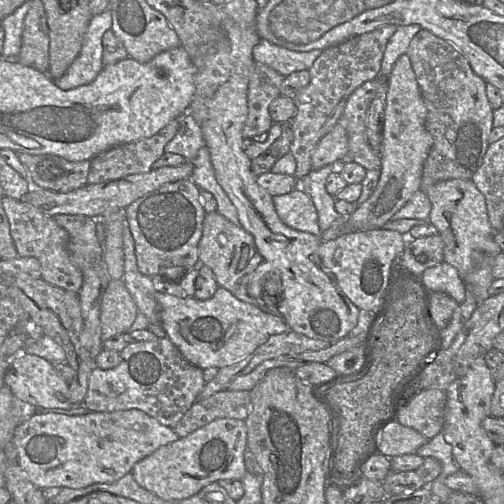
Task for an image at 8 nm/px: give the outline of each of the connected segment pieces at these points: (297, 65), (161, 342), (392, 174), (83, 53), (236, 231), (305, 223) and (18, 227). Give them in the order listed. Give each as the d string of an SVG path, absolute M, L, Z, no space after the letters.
M260 39L252 50L252 56L255 63L265 64L286 77L293 72L309 70L322 51L296 52Z
M168 337L153 341L130 342L119 355L120 362L116 367L107 370L94 367L91 371L83 401L83 405L90 411L114 412L138 409L162 425L172 428L198 400L206 383L203 379L203 370L188 362Z
M401 55L387 78L388 90L384 108L380 177L371 196L357 206L346 219L346 230L365 231L382 228L420 190L424 162L433 145L427 131L426 106L409 57Z
M107 9L99 15L92 16L83 37L81 50L67 71L53 82L61 90L71 90L93 82L103 69L104 33L111 30L112 15Z
M217 211L205 214L198 244L198 258L200 265L212 271L217 284L231 293L236 290L243 276L253 272L264 261L257 250L253 236Z
M295 188L287 194L273 196L273 204L284 224L320 237L317 211L306 193Z
M4 196L2 205L18 255L36 258L41 264L41 279L46 283L78 293L83 284L83 274L72 261L68 251L69 235L67 231L60 227L53 217L45 215L30 203Z

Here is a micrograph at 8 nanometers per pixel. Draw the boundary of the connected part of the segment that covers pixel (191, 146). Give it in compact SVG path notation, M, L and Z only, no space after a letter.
M186 112L179 118L177 134L170 140L164 149L164 153L174 153L183 156L187 162L191 162L198 151L205 146L205 140L200 125Z

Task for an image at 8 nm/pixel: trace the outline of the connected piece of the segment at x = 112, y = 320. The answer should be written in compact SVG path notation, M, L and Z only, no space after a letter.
M111 280L100 305L101 340L130 331L138 313L122 280Z

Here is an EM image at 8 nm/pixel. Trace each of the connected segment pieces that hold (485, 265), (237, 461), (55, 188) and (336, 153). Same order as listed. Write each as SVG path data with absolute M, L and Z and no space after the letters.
M451 179L438 182L427 190L426 195L431 202L429 221L437 228L444 242L443 260L457 269L466 289L473 293L478 305L490 297L489 287L494 280L493 261L495 256L502 252L494 241L494 230L488 219L485 198L472 179Z
M219 418L160 447L137 462L130 473L142 488L161 499L187 499L212 482L223 479L241 480L247 472L244 463L246 448L247 430L244 420Z
M17 153L33 183L52 192L67 193L87 185L90 161L72 162L55 155Z
M337 122L333 128L319 141L312 158L312 170L338 162L348 152L348 136L344 126Z

